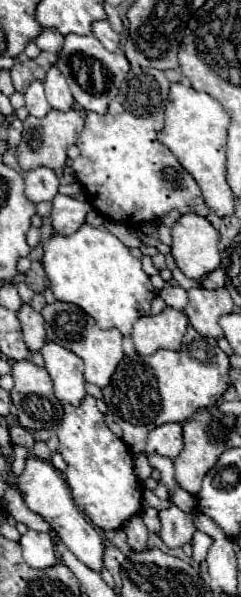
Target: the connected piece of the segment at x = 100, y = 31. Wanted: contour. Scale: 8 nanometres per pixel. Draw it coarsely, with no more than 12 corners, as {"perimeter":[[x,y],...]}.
{"perimeter":[[107,20],[93,24],[95,36],[109,52],[119,50],[119,34]]}

